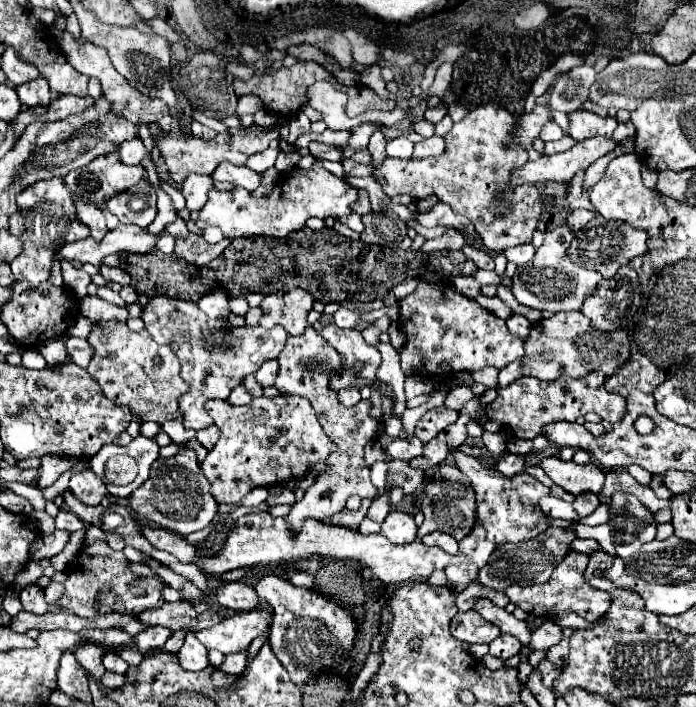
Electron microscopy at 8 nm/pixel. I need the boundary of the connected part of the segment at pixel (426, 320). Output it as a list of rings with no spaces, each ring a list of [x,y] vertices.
[[[420,280],[416,290],[402,298],[398,302],[398,312],[400,312],[400,328],[406,334],[406,344],[398,350],[402,358],[402,372],[406,376],[454,376],[458,372],[476,372],[482,370],[484,366],[494,366],[494,368],[504,368],[512,360],[518,360],[524,356],[524,342],[510,334],[506,328],[506,322],[496,318],[492,312],[484,310],[476,300],[466,298],[460,294],[452,280],[438,280],[438,282],[426,282]]]

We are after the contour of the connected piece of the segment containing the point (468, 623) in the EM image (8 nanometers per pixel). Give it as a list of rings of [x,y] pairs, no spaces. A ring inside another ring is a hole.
[[[474,610],[458,612],[450,624],[450,632],[460,642],[468,644],[490,644],[500,636],[500,628],[494,628],[494,624],[482,620],[482,616]]]

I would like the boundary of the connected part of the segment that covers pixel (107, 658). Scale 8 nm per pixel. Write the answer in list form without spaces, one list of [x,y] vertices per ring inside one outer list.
[[[108,650],[102,658],[102,664],[108,672],[116,672],[116,674],[124,674],[128,670],[128,664],[114,652],[114,650]]]

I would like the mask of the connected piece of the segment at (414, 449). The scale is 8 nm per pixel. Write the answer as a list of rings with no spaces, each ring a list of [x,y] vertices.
[[[410,436],[406,440],[392,440],[386,446],[386,454],[390,458],[398,458],[398,460],[408,462],[412,458],[418,458],[422,454],[422,448],[424,448],[424,444],[416,436]]]

